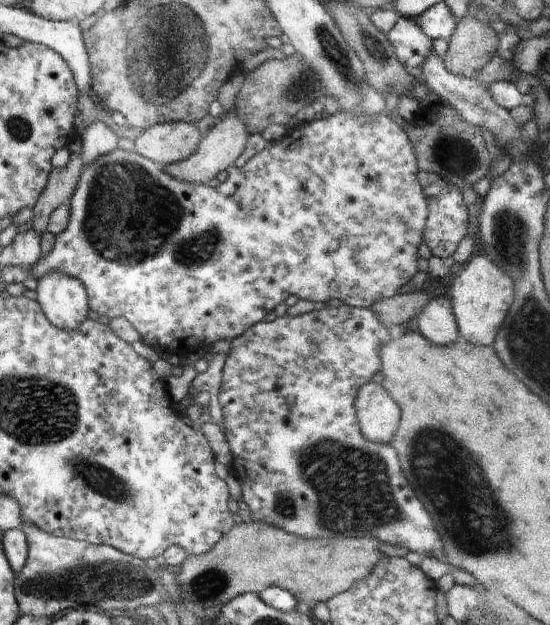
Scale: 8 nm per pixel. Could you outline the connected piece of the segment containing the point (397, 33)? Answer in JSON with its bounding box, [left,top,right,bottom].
[386,17,435,82]

